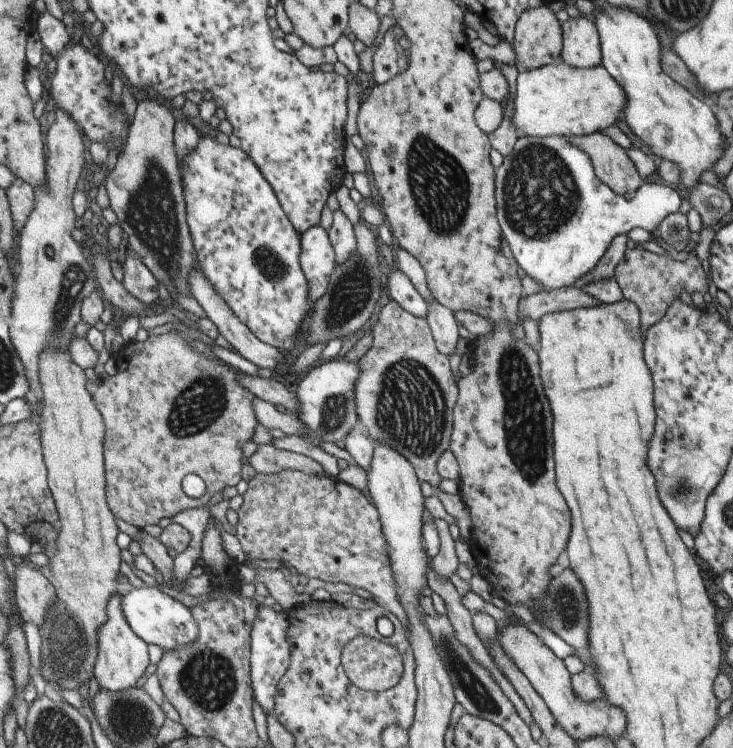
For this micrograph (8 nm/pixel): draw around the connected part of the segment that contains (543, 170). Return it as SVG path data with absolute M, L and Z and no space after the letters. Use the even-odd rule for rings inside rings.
M525 136L518 137L514 150L504 157L502 166L496 169L495 174L495 202L497 208L497 219L503 232L503 236L510 245L510 250L513 252L516 262L520 268L526 272L526 274L534 281L540 284L540 288L544 288L546 292L554 292L554 290L560 290L560 288L576 287L578 281L582 278L586 278L586 274L590 274L594 270L594 266L598 266L598 261L606 250L610 248L612 240L620 234L626 236L632 228L644 228L650 233L655 233L658 225L666 216L678 213L682 204L682 198L680 198L678 192L669 186L664 184L648 183L643 182L640 188L636 191L635 197L628 201L623 195L616 194L608 185L605 185L595 173L595 168L590 162L590 158L580 150L577 146L574 146L573 142L568 140L565 136L547 136L547 137L536 137L536 136Z

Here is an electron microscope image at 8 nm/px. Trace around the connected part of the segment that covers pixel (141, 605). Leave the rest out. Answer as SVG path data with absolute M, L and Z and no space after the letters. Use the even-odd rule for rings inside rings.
M156 587L132 588L128 594L122 595L122 610L134 634L164 651L188 646L198 638L198 624L190 609Z

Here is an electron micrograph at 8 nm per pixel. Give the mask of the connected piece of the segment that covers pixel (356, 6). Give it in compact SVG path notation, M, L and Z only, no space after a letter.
M354 2L349 8L349 27L350 32L365 48L370 48L380 30L380 18L374 9L368 8L362 2Z

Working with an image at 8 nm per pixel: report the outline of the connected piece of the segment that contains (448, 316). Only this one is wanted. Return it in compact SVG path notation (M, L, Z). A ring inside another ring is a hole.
M438 301L427 302L427 304L428 314L425 319L432 330L435 345L442 354L452 354L460 338L459 326L453 310L441 305Z

